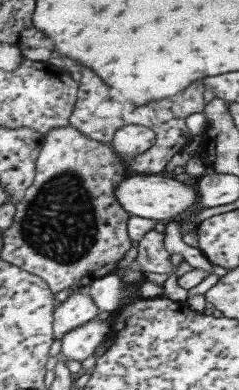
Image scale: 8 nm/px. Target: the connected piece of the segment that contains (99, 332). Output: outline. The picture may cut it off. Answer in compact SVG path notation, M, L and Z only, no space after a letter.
M112 315L109 321L94 319L76 329L70 330L61 339L61 355L69 360L78 360L80 362L88 359L90 355L96 353L100 343L108 337L112 337Z

